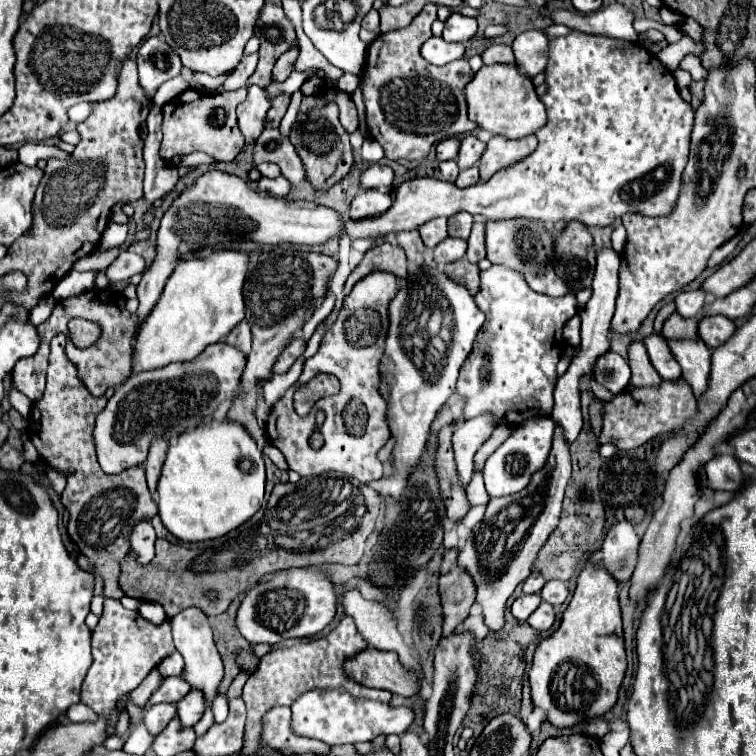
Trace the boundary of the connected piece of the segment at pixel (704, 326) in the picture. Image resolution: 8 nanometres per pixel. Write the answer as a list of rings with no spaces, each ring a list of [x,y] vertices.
[[[708,315],[698,321],[698,337],[710,347],[716,349],[726,343],[734,333],[734,323],[724,315]]]

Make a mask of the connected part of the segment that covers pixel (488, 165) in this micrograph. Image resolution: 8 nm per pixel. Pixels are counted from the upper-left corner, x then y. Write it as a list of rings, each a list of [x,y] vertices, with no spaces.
[[[500,135],[492,137],[486,145],[484,155],[478,161],[480,179],[488,181],[496,171],[506,167],[508,163],[514,163],[516,159],[530,155],[536,149],[536,143],[536,135],[528,135],[522,139],[506,139]]]

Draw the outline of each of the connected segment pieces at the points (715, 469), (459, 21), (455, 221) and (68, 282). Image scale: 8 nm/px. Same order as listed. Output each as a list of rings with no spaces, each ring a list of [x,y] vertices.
[[[718,455],[706,463],[706,485],[714,491],[738,491],[744,485],[740,463],[734,455]]]
[[[452,13],[452,17],[446,21],[446,27],[444,27],[444,39],[446,41],[452,41],[452,43],[466,43],[470,41],[478,31],[478,23],[476,19],[470,19],[470,17],[464,17],[460,13]]]
[[[460,213],[452,219],[448,219],[448,235],[452,237],[460,237],[460,239],[468,239],[470,229],[472,229],[472,215],[468,213]]]
[[[72,269],[68,272],[68,275],[54,287],[52,297],[54,297],[56,301],[60,301],[60,299],[68,299],[68,297],[72,297],[72,295],[76,295],[76,293],[80,295],[80,293],[84,293],[84,291],[88,291],[88,289],[94,287],[94,277],[96,277],[96,271],[78,272]]]

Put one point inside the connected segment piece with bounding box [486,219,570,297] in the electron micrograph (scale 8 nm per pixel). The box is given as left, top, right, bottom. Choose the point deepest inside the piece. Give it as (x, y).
(520, 244)

